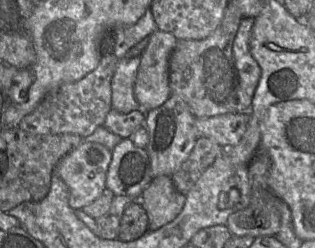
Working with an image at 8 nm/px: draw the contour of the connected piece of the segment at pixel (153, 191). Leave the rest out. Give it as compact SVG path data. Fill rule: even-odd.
M170 176L153 178L139 201L149 219L149 230L155 231L173 221L182 211L186 195L178 192Z

